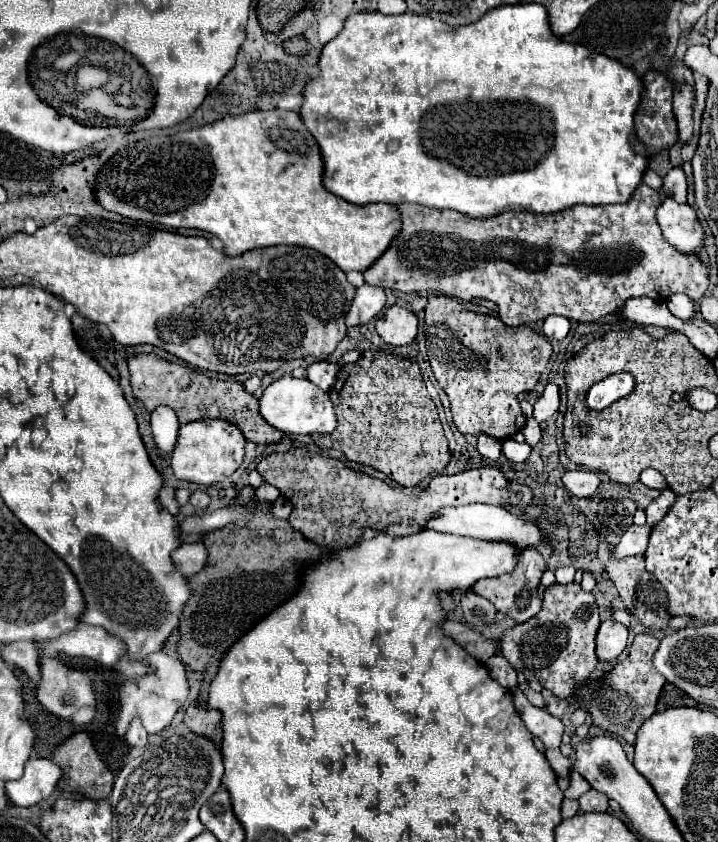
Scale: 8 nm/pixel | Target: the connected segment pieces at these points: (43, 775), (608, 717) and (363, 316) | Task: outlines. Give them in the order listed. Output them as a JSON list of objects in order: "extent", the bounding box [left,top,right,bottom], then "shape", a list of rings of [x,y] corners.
[{"extent":[6,758,62,806],"shape":[[[30,758],[24,768],[24,776],[14,782],[6,782],[6,794],[14,806],[34,806],[40,800],[52,796],[62,770],[48,758]]]},{"extent":[542,634,666,744],"shape":[[[638,634],[632,642],[632,652],[630,656],[620,662],[612,672],[608,672],[604,678],[608,678],[610,682],[606,684],[590,684],[584,682],[576,688],[574,696],[570,700],[558,700],[554,698],[554,694],[550,694],[548,690],[542,690],[544,702],[546,702],[546,710],[554,716],[562,716],[568,708],[570,702],[576,700],[576,694],[582,696],[584,700],[584,708],[592,714],[594,724],[600,726],[602,730],[616,734],[620,738],[624,738],[626,742],[634,744],[636,740],[636,732],[640,730],[640,726],[644,724],[644,720],[648,720],[654,712],[656,712],[656,702],[658,702],[658,694],[662,690],[662,686],[666,684],[666,678],[662,678],[662,674],[656,672],[656,668],[652,666],[652,656],[658,648],[658,638],[652,634]]]},{"extent":[346,284,386,326],"shape":[[[370,284],[356,288],[352,308],[346,316],[346,326],[358,326],[358,324],[372,320],[374,316],[380,314],[384,304],[386,304],[386,294],[382,288],[370,286]]]}]

